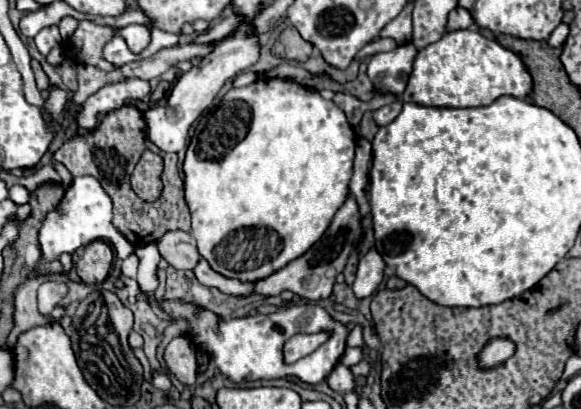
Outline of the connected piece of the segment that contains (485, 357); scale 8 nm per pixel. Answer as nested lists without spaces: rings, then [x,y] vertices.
[[[505,339],[489,341],[489,345],[481,351],[481,367],[489,369],[493,365],[499,365],[501,361],[505,361],[513,355],[513,349],[515,349],[515,345],[511,341],[505,341]]]

